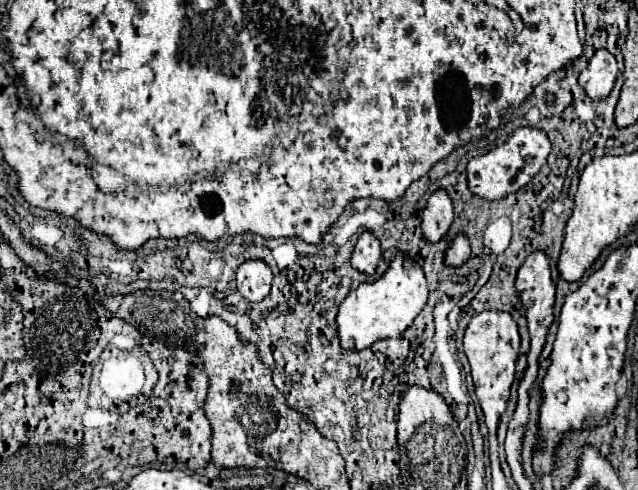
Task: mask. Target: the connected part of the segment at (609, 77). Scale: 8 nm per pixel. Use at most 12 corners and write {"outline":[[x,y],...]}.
{"outline":[[599,49],[581,71],[591,99],[605,99],[617,77],[615,57]]}

